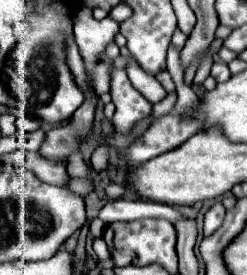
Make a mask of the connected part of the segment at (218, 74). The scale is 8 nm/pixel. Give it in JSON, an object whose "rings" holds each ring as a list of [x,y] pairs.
{"rings":[[[216,62],[216,64],[212,66],[210,76],[212,76],[216,82],[226,82],[226,80],[230,78],[230,70],[228,70],[228,66],[226,66],[224,62]]]}

